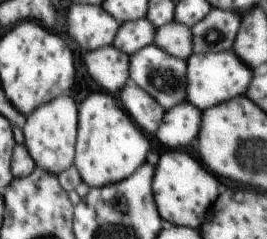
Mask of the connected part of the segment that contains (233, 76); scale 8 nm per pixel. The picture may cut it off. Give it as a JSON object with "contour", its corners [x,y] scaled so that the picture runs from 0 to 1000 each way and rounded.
{"contour":[[[865,209],[794,226],[719,226],[700,255],[700,418],[745,460],[772,464],[880,406],[914,402],[940,335],[933,272]]]}

